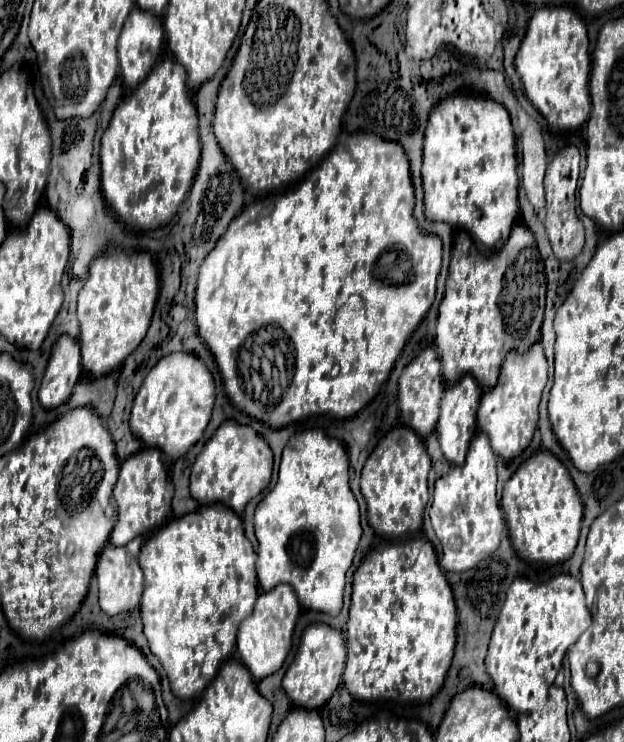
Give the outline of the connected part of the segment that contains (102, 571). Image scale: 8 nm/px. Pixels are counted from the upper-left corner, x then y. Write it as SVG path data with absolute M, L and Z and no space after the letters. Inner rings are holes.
M135 537L131 543L125 547L113 547L107 545L97 561L97 581L99 581L99 605L107 615L119 615L119 613L129 613L139 607L141 603L141 593L143 593L143 571L137 563L139 551L143 545L143 537Z

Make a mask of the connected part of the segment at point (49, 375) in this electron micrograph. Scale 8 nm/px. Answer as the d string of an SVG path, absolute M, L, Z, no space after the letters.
M59 337L53 347L49 365L45 369L41 387L39 387L39 403L45 409L55 409L63 405L73 391L81 375L81 347L71 337Z

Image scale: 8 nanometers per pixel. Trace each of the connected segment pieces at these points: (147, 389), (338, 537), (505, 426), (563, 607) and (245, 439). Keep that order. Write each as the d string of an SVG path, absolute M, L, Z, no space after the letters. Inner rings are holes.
M191 353L167 355L147 373L135 397L129 425L143 447L155 447L167 457L179 459L203 437L213 403L215 385L203 361Z
M309 429L293 435L289 445L283 449L277 485L255 509L255 535L259 541L257 579L263 591L271 591L271 587L287 583L295 589L303 607L327 615L337 615L341 611L347 571L361 539L359 505L349 487L349 459L341 441L325 435L321 429Z
M539 341L523 355L509 353L503 363L499 383L483 393L477 411L477 427L481 433L489 437L493 453L497 457L503 457L503 461L515 459L531 443L539 421L539 401L545 383L547 383L547 361Z
M557 575L547 583L531 583L515 579L507 591L505 605L495 623L489 651L485 657L487 675L493 681L493 691L515 713L535 711L547 699L557 673L563 667L567 649L591 625L591 615L585 605L581 581L571 575Z
M225 421L215 435L205 443L191 469L191 497L201 505L223 503L241 515L247 503L257 497L273 475L273 453L265 439L261 439L251 427L235 421Z

